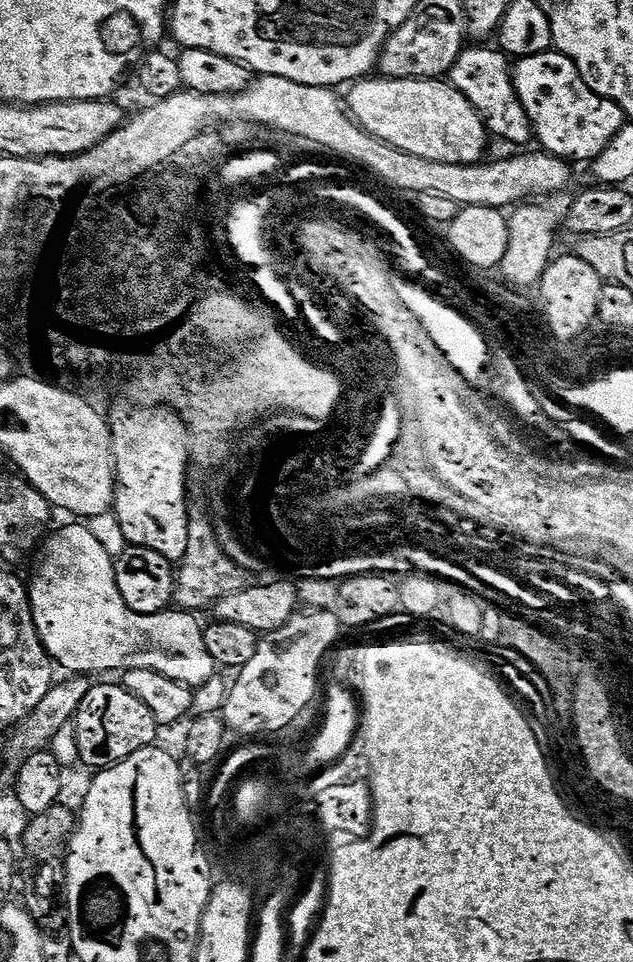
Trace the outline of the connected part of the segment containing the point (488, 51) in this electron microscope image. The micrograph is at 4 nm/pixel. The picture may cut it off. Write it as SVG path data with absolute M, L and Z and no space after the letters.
M468 46L454 62L450 83L474 106L476 113L484 120L484 126L493 137L508 144L533 143L532 123L518 98L518 90L512 81L514 71L509 57L499 47Z

